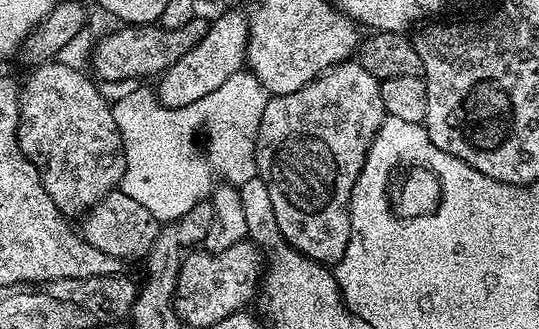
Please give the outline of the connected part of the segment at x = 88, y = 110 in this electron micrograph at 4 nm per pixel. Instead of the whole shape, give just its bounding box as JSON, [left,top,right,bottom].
[16,59,124,219]

